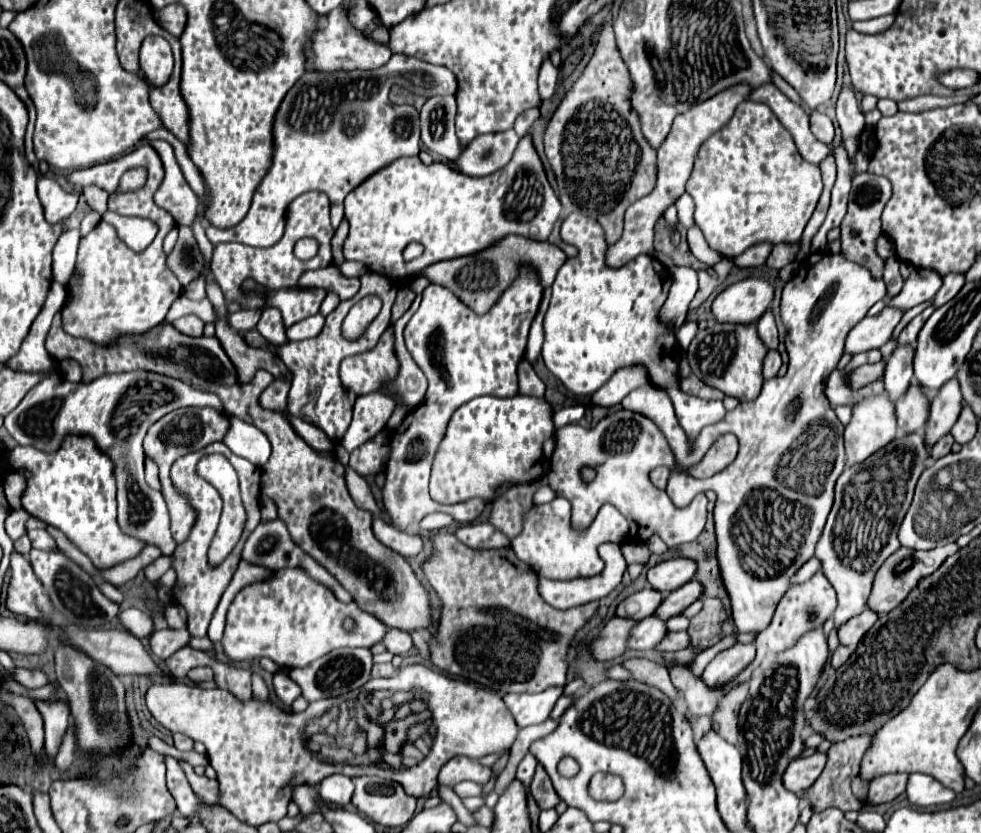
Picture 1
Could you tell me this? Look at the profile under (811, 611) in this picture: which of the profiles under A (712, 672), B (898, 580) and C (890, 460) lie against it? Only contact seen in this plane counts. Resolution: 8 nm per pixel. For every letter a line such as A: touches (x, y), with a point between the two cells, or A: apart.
A: touches (755, 649)
B: apart
C: touches (834, 590)

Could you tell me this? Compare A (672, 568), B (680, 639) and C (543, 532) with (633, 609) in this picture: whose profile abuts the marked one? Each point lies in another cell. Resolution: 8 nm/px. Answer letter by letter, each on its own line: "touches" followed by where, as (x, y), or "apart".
A: touches (656, 589)
B: apart
C: apart

